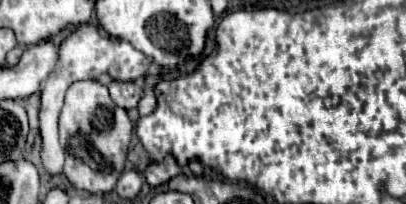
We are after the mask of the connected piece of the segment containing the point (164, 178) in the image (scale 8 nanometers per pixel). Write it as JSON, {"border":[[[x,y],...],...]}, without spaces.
{"border":[[[167,156],[161,162],[151,162],[145,170],[145,180],[151,188],[169,182],[173,176],[181,174],[181,166],[177,164],[177,160],[173,160],[173,156]]]}

